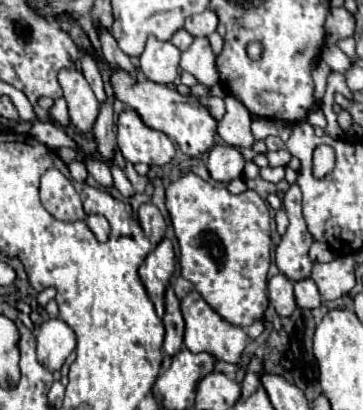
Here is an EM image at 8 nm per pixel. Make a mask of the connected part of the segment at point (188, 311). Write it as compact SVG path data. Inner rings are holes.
M192 290L186 294L186 298L182 300L182 316L186 322L186 334L184 334L184 344L190 352L208 352L212 354L216 360L224 360L224 362L240 362L240 356L244 352L246 346L246 330L240 326L232 326L230 322L226 322L220 314L216 314L204 300L202 296Z

